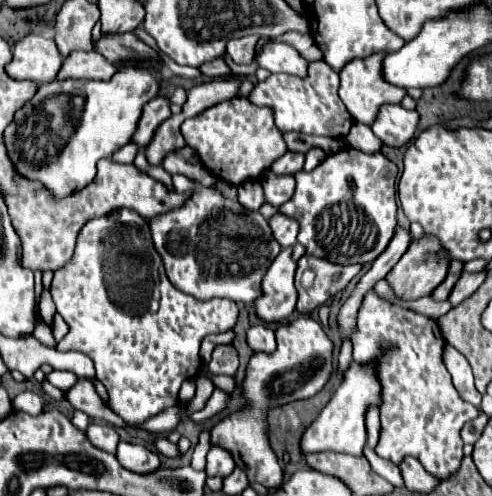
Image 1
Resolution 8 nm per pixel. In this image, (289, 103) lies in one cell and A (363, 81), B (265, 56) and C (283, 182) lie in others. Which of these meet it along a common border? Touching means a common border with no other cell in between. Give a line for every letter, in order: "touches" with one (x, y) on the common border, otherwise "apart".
A: touches (342, 100)
B: touches (293, 74)
C: apart

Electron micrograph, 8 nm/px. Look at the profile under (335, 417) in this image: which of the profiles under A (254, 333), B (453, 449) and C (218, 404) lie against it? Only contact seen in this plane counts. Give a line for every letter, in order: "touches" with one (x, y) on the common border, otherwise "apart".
A: apart
B: touches (377, 374)
C: apart

